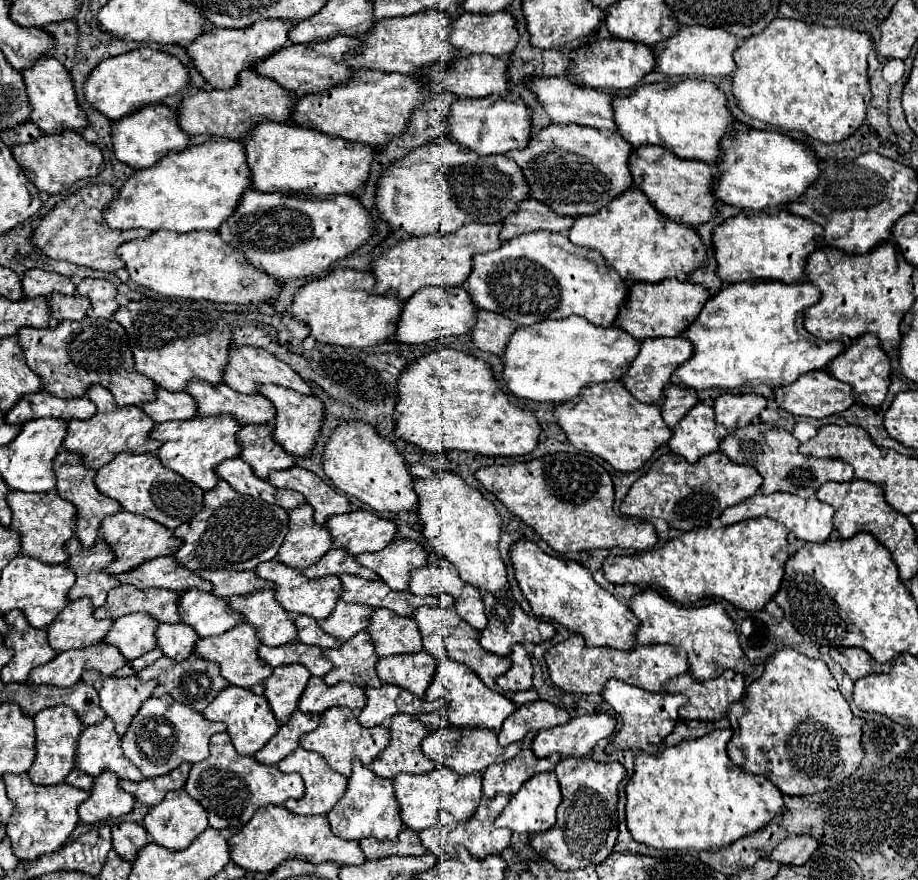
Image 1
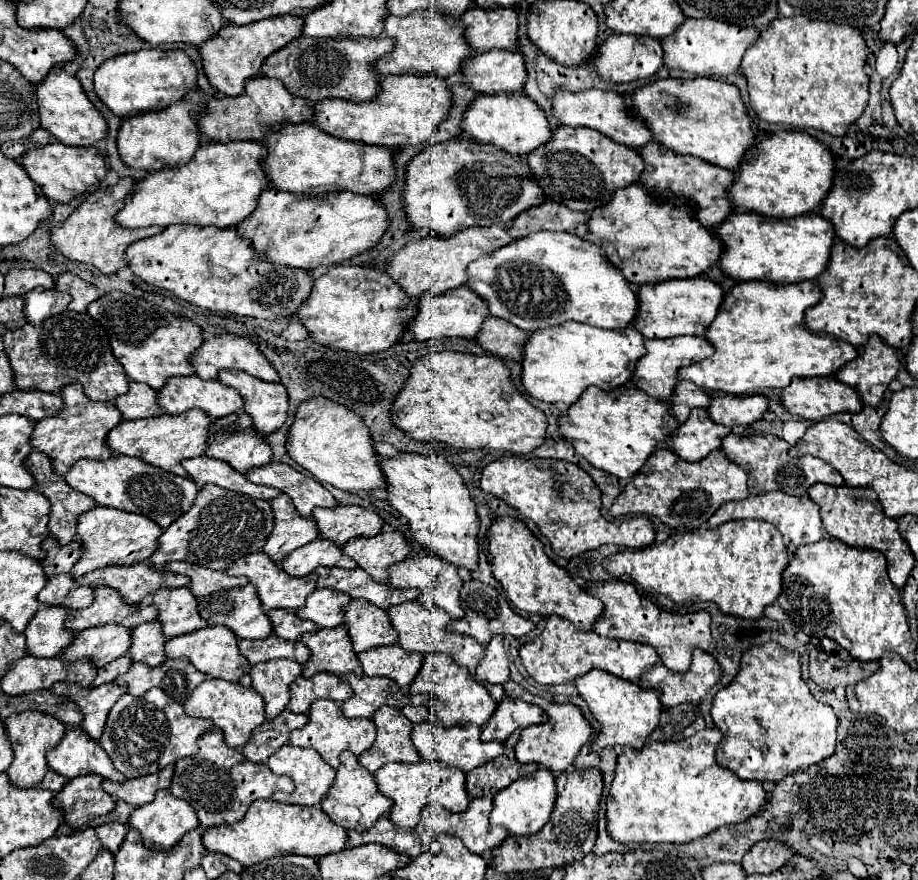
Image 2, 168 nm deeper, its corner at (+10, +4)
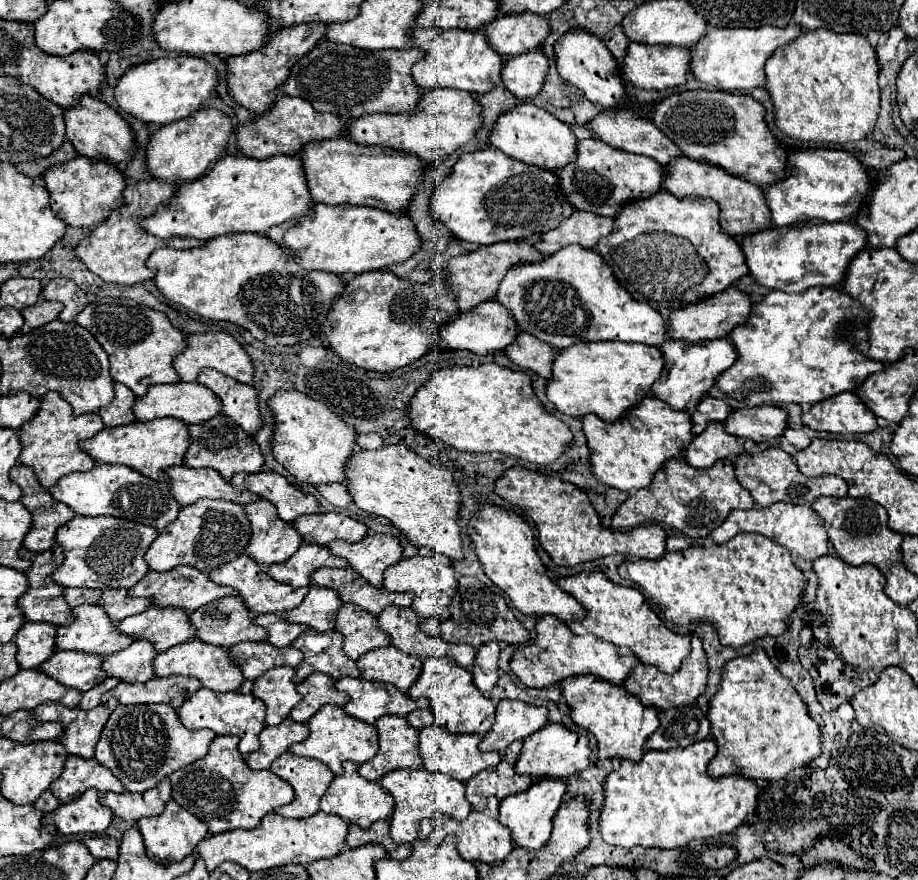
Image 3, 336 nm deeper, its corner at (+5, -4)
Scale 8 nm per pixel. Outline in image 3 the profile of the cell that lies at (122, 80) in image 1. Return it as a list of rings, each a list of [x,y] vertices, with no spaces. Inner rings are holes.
[[[179,55],[131,67],[117,81],[115,99],[125,113],[137,117],[139,121],[167,125],[195,113],[201,107],[201,103],[215,91],[215,87],[217,87],[217,73],[213,65],[209,65],[201,57]]]

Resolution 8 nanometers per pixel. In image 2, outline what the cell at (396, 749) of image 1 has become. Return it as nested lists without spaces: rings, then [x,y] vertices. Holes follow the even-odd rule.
[[[382,705],[374,713],[374,723],[378,729],[374,745],[358,757],[358,763],[366,767],[370,773],[376,773],[382,765],[390,761],[402,763],[418,763],[420,755],[410,741],[412,723],[400,713],[396,707]]]

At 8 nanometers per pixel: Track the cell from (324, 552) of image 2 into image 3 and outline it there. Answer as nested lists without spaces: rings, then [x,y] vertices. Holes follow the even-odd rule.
[[[303,543],[299,551],[289,557],[281,565],[267,567],[267,573],[277,579],[279,583],[291,585],[291,587],[307,587],[311,583],[311,573],[321,567],[349,567],[347,559],[341,559],[329,551],[329,547]]]

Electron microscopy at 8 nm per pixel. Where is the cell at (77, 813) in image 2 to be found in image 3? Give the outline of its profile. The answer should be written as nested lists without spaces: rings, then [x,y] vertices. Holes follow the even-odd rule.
[[[85,791],[81,797],[59,805],[51,815],[47,815],[51,823],[65,835],[75,833],[103,833],[111,819],[113,811],[101,805],[99,791]]]

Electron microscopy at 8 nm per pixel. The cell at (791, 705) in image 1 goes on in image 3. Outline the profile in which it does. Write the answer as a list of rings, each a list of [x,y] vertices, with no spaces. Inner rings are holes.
[[[763,649],[727,663],[723,683],[709,701],[707,717],[719,747],[707,767],[711,777],[741,775],[751,781],[779,781],[791,769],[805,767],[821,755],[821,731],[809,717],[807,703]]]

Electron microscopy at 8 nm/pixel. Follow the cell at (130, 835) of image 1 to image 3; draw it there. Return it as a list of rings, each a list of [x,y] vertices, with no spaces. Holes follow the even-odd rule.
[[[107,835],[85,837],[83,843],[87,845],[87,849],[91,849],[91,855],[95,859],[113,859],[113,861],[117,861],[117,857],[119,857],[119,841],[115,837],[107,837]]]

